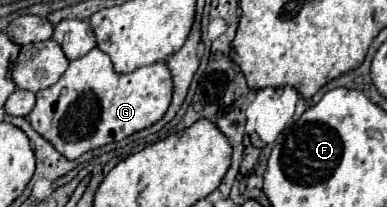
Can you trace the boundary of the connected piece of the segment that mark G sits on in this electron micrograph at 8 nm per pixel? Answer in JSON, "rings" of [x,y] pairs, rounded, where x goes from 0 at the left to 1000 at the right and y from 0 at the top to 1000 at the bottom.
{"rings":[[[240,227],[225,266],[189,285],[142,411],[96,440],[96,498],[70,575],[158,749],[199,768],[245,710],[313,681],[406,594],[437,517],[442,449],[447,382],[421,295],[313,362],[292,343],[282,266]]]}

